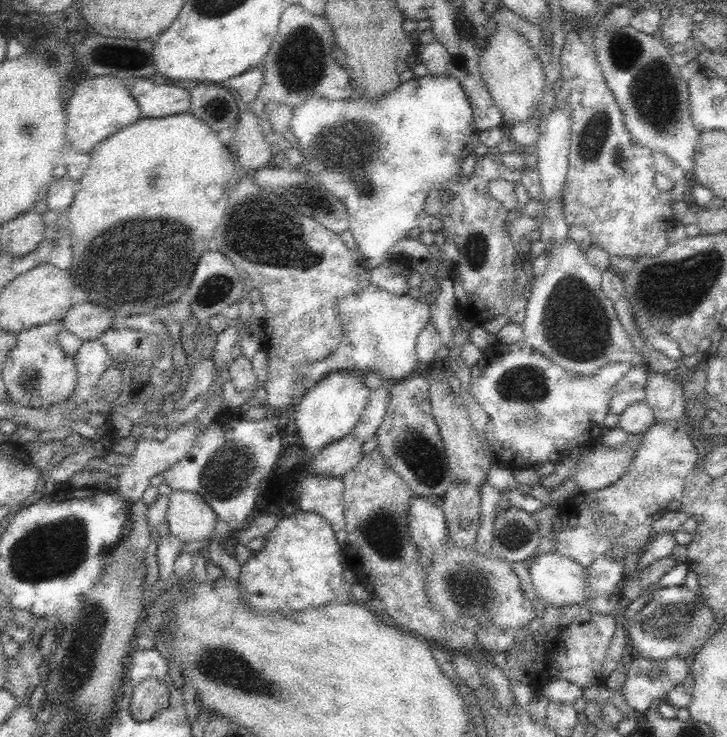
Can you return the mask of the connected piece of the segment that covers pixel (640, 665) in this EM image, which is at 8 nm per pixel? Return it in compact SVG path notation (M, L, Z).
M680 657L669 660L631 660L620 691L633 710L645 713L654 700L666 701L674 686L688 678L688 664Z

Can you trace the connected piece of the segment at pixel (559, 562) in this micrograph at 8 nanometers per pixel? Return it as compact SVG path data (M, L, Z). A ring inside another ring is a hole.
M546 552L533 558L528 567L536 598L551 604L551 613L569 605L590 599L586 589L588 568L560 552Z

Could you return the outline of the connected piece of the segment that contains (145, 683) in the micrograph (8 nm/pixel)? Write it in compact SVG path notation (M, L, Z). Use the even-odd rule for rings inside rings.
M147 676L132 691L129 712L134 720L145 721L154 718L167 707L170 691L167 681Z

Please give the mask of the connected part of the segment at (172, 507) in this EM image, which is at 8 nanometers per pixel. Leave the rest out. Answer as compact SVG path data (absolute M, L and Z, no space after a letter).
M174 490L168 497L170 534L184 545L209 540L219 520L211 506L195 492Z

